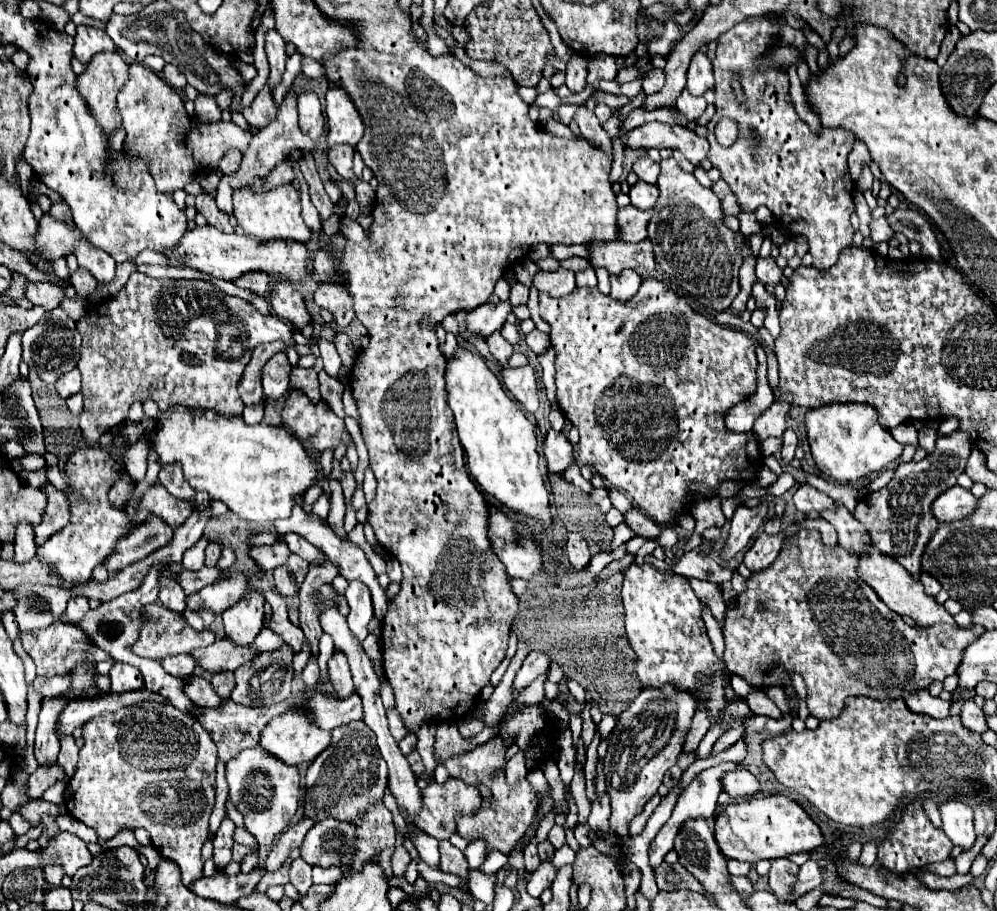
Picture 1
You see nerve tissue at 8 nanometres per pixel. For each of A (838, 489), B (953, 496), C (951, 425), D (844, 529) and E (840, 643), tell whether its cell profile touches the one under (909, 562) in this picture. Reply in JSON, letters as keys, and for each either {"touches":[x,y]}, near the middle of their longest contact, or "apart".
{"A":{"touches":[856,505]},"B":{"touches":[934,501]},"C":{"touches":[949,434]},"D":{"touches":[864,526]},"E":"apart"}

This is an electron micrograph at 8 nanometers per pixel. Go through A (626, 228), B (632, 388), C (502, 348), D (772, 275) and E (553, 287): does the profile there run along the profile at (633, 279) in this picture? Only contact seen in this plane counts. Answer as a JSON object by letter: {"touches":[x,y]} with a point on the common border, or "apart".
{"A":"apart","B":{"touches":[630,297]},"C":"apart","D":"apart","E":"apart"}

